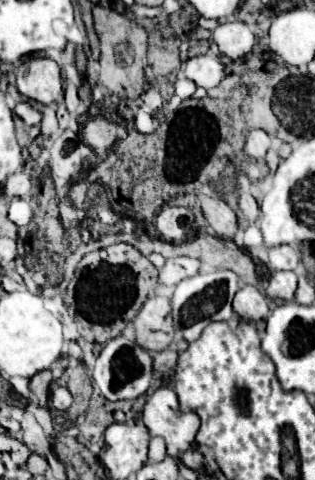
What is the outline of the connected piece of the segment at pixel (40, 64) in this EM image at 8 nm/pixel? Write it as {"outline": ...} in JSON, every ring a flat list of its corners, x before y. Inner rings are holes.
{"outline":[[30,57,16,69,16,87,26,97,40,105,56,103,62,97,60,67,54,59]]}

